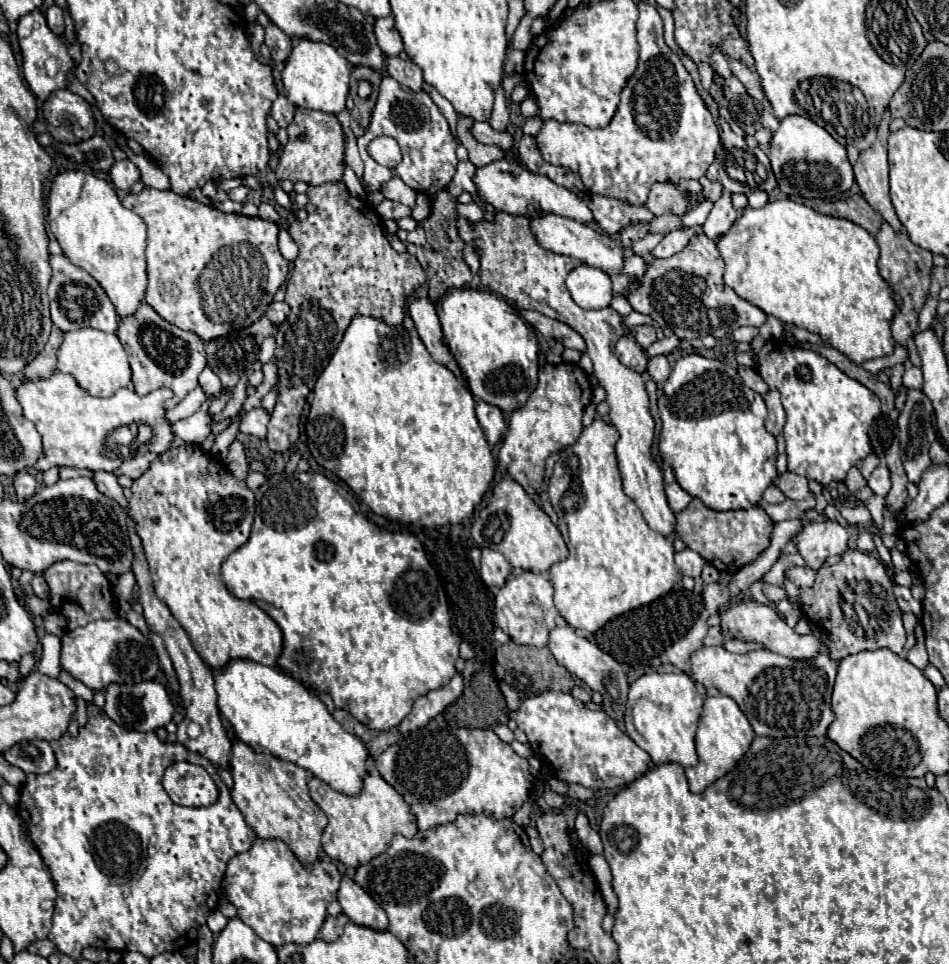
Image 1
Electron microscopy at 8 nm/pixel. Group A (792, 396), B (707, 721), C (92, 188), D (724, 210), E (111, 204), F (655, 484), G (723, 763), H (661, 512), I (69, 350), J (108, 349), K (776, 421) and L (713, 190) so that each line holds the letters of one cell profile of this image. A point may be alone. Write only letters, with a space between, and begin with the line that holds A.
A
B G
C E
D
F H
I J
K
L

